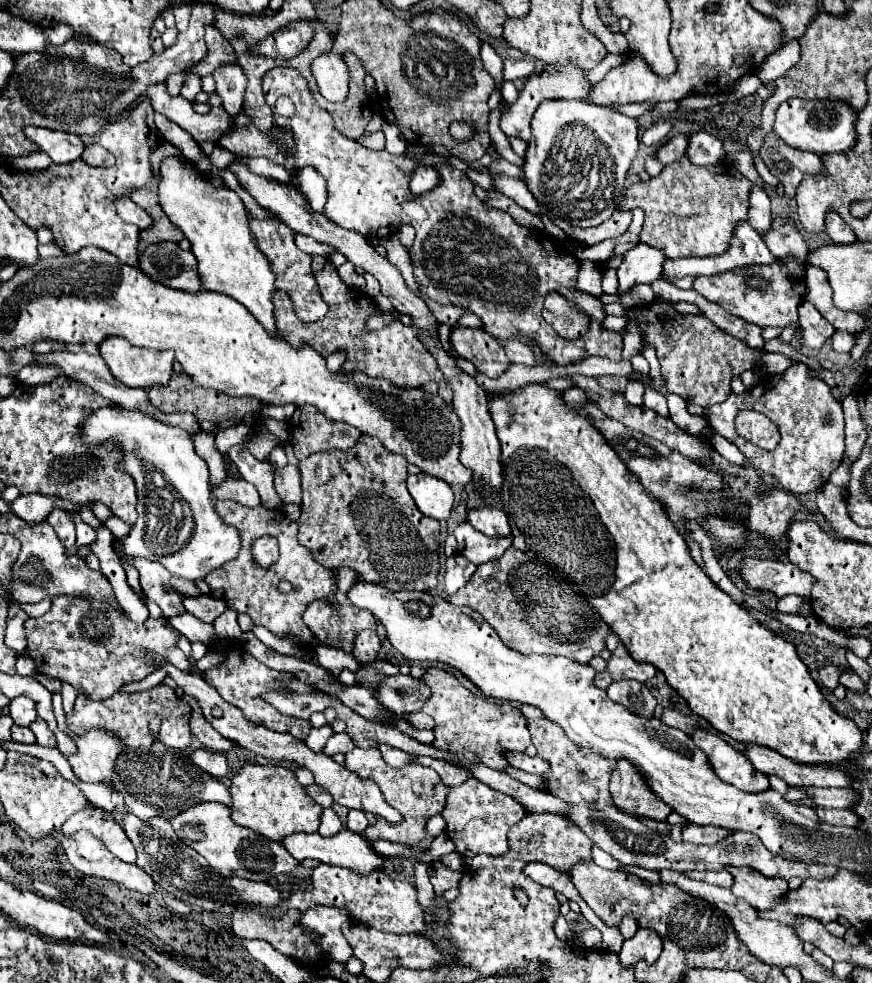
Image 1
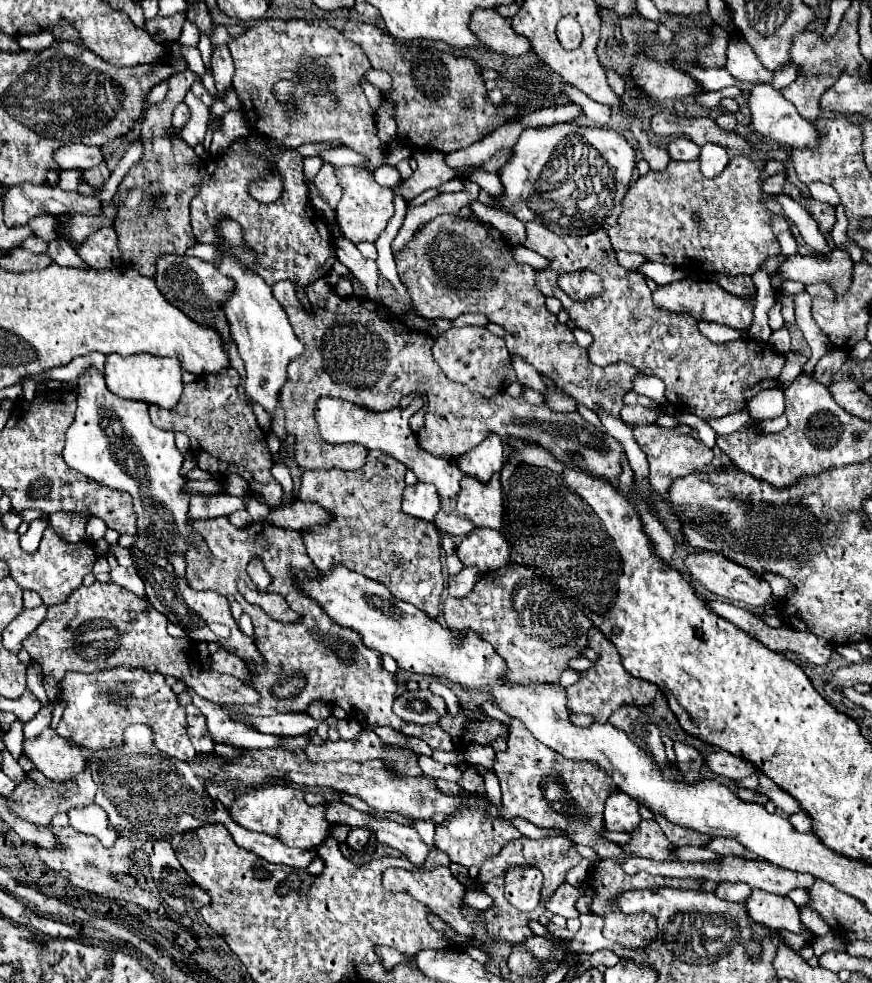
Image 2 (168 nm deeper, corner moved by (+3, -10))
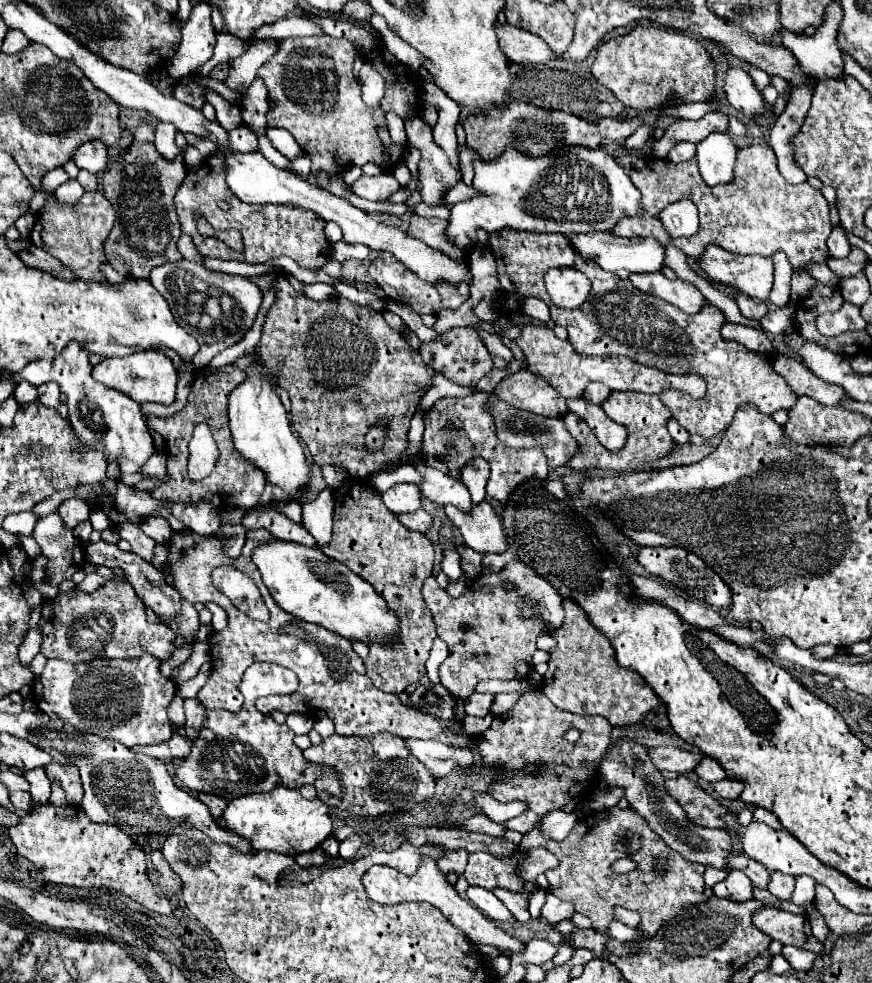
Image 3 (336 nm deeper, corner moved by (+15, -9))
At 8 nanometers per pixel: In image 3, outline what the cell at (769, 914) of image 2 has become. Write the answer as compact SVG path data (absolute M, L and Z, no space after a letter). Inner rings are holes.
M764 908L754 914L754 924L772 940L778 940L782 944L792 944L796 948L804 948L816 954L820 954L824 948L822 942L812 936L812 928L806 916Z

